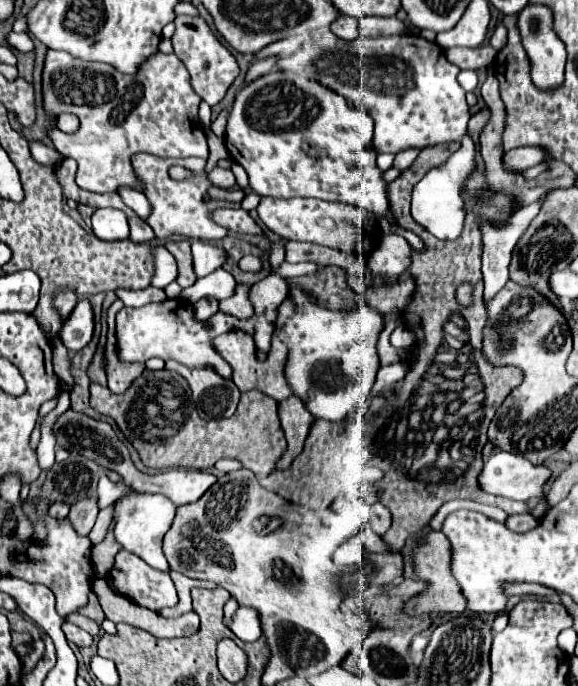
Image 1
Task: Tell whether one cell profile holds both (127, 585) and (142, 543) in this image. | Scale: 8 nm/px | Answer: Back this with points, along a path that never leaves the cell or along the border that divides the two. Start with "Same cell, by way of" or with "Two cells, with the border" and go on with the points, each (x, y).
Two cells, with the border (122, 549), (136, 554), (154, 569), (169, 573)

